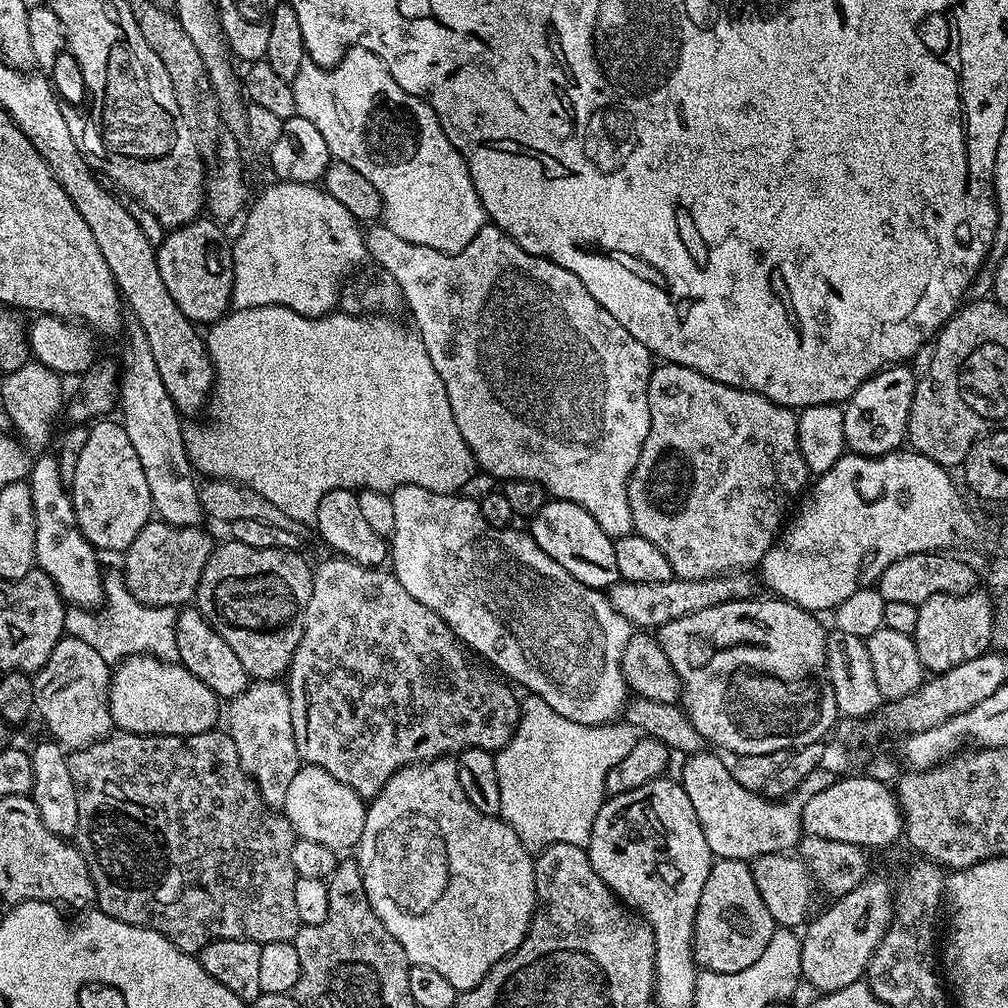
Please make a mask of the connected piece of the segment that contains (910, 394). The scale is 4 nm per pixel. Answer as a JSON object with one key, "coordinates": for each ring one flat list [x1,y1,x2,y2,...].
{"coordinates":[[893,364,890,368,884,368,875,376,862,382,856,393,843,405,845,422,845,442,849,453,858,456,885,456,888,452,897,451,905,443,908,435,908,415,910,406,914,402,916,393,917,375,911,367,904,364]]}

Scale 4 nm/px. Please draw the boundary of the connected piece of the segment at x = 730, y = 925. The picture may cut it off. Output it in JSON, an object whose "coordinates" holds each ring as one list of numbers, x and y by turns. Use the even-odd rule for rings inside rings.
{"coordinates":[[722,860,713,863,710,874,706,878,706,886,702,886,702,898,698,898,698,910,694,918,694,934,692,935,692,957,703,971,718,974,734,974,738,970,746,970,746,966,754,966,762,950,774,938,777,922,766,910,766,902,762,902,762,894,758,894,758,882,754,882,752,865,747,860]]}

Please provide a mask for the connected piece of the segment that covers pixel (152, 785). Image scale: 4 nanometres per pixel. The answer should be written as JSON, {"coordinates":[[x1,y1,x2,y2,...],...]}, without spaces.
{"coordinates":[[116,730,90,746,69,751,67,757,70,778,74,778,74,790,78,794,78,830,74,843,90,870,90,878,96,887,95,903,99,911,115,920,154,930,174,942,178,950,193,954,198,954,215,940,249,940,261,945,295,941,302,926,294,902,294,882,297,875,292,865,292,851,298,835,283,811,269,808,264,801,256,783,242,766,238,746,234,746,227,731,213,730,193,736,139,736,136,732]]}

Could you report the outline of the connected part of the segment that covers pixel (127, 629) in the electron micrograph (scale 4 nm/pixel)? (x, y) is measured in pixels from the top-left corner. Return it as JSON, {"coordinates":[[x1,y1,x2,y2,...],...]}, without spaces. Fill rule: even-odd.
{"coordinates":[[108,569,103,573,104,610,94,614,89,609,80,606,71,609,64,615,64,631,86,642,93,650,98,650,102,658,109,664,115,665,125,656,151,654,162,660,175,661,176,655,176,622,177,609,170,607,152,607,138,602,125,585,123,571]]}

